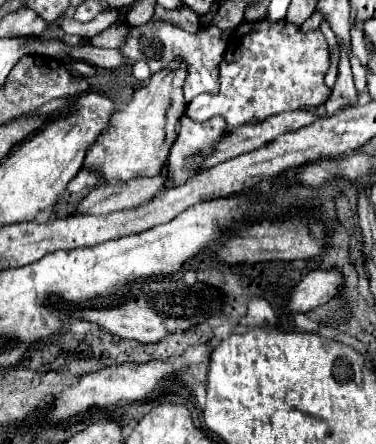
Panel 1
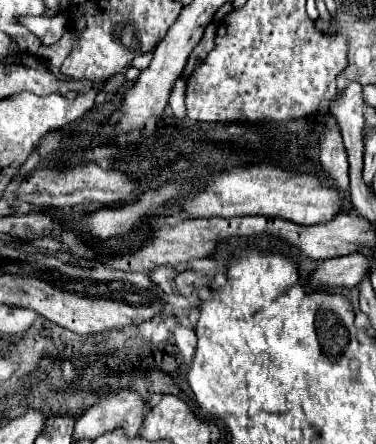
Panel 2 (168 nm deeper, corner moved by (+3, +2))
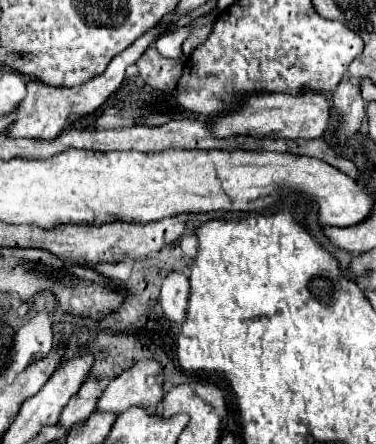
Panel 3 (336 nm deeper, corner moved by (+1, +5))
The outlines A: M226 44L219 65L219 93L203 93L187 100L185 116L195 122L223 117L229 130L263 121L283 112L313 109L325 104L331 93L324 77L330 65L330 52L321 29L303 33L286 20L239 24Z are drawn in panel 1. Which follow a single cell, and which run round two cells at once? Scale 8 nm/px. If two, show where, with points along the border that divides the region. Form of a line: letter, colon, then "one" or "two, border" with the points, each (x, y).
A: one

